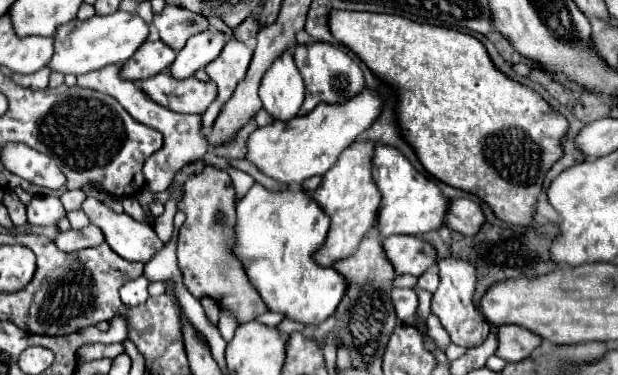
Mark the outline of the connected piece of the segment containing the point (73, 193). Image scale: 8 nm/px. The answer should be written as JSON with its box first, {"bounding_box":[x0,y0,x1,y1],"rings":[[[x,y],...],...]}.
{"bounding_box":[60,190,86,212],"rings":[[[66,190],[62,196],[60,196],[64,208],[70,212],[70,210],[80,210],[82,208],[82,200],[86,200],[86,194],[82,190]]]}

